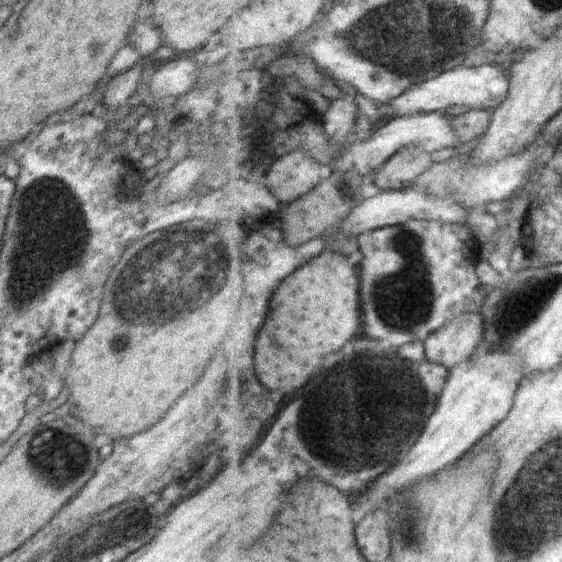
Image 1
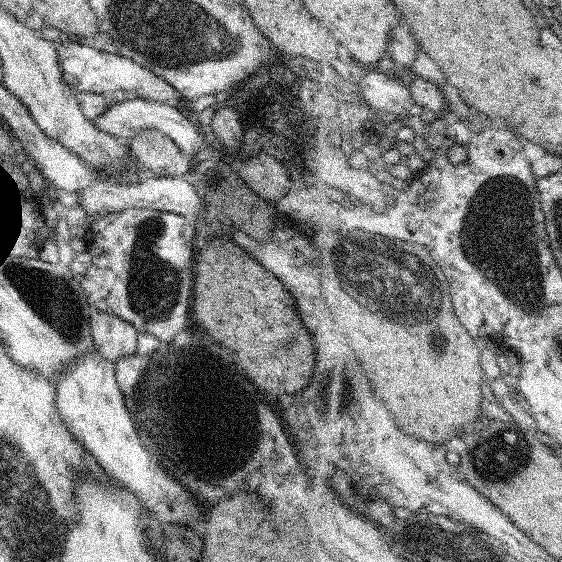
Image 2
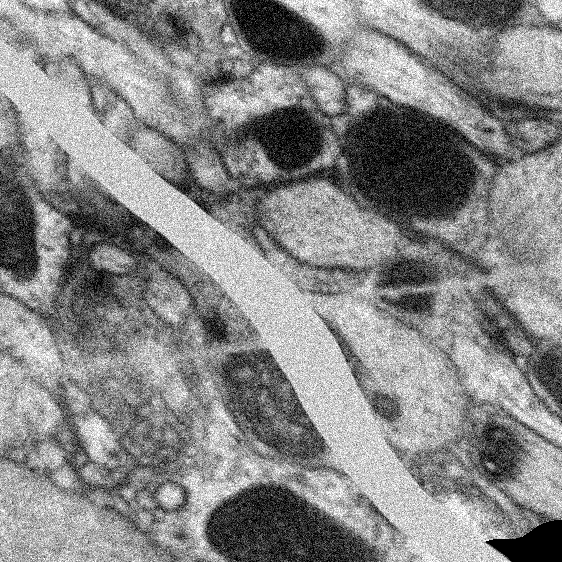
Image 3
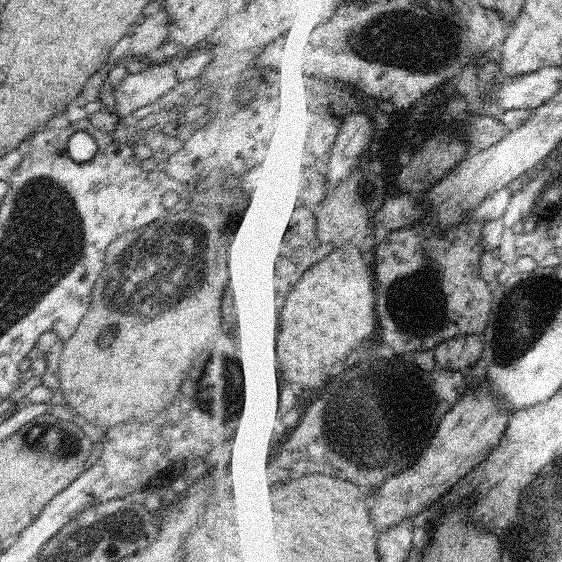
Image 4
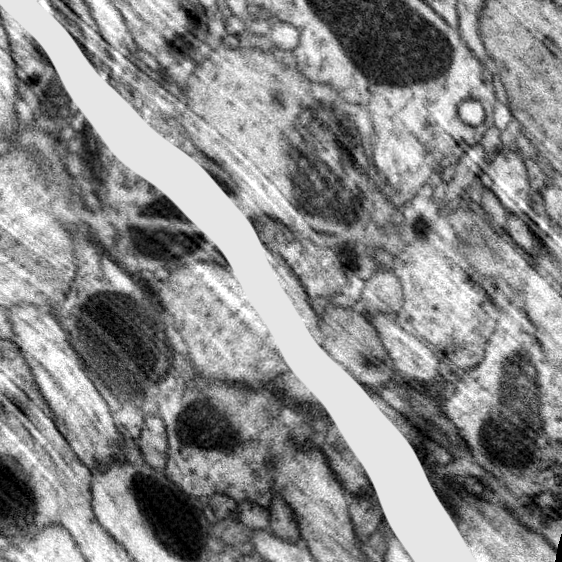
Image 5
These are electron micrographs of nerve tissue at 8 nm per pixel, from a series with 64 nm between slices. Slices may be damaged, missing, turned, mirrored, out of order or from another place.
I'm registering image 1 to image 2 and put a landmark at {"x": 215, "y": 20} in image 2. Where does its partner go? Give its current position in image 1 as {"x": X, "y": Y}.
{"x": 361, "y": 19}

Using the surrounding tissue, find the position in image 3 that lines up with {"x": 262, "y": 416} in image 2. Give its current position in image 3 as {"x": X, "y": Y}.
{"x": 423, "y": 226}

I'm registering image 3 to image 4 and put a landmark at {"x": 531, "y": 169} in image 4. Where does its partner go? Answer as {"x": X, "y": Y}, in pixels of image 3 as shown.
{"x": 142, "y": 51}

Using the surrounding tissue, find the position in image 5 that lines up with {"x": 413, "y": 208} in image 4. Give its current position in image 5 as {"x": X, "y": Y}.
{"x": 307, "y": 431}

